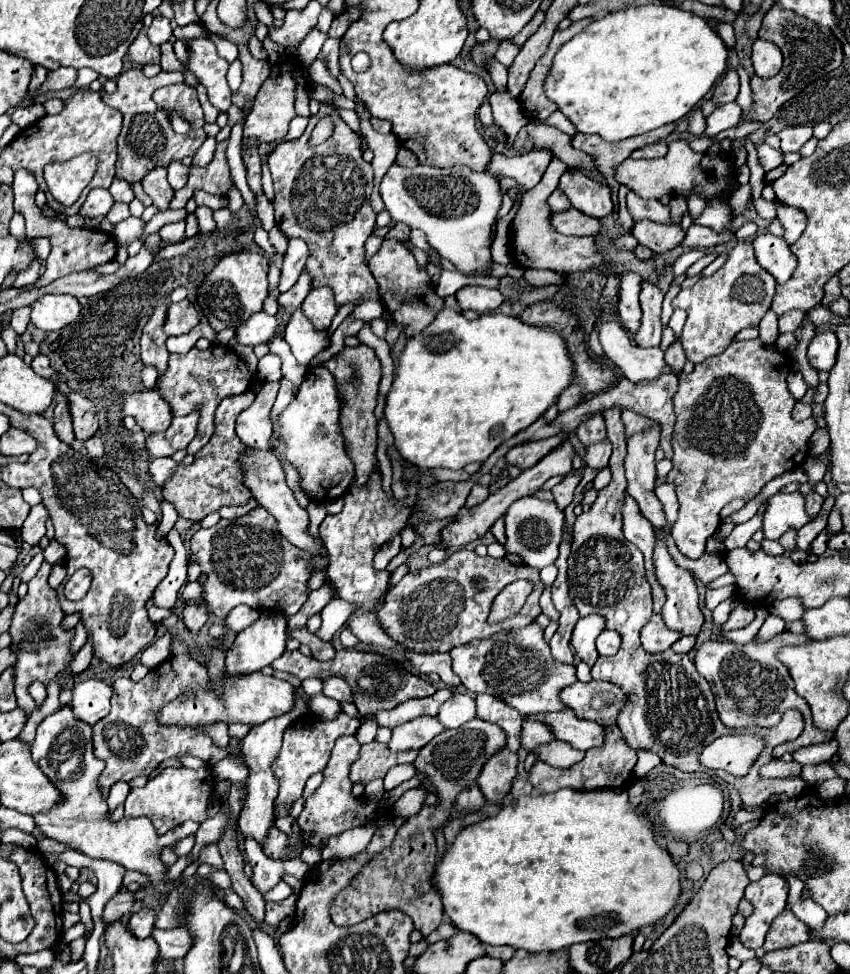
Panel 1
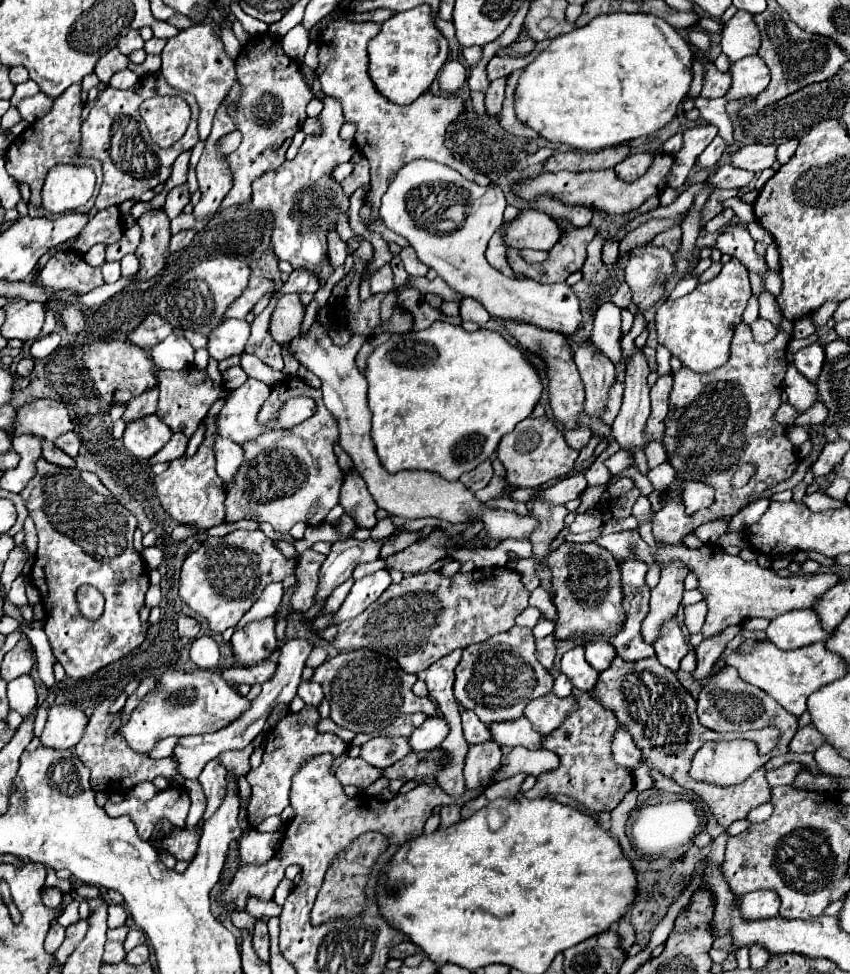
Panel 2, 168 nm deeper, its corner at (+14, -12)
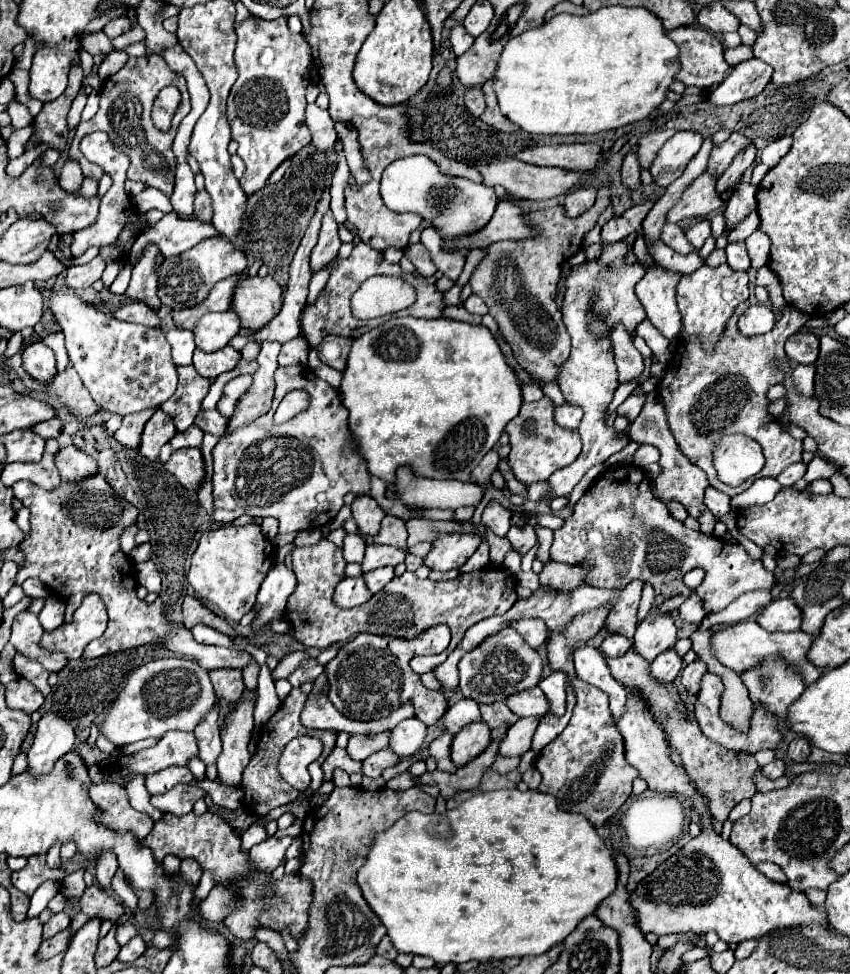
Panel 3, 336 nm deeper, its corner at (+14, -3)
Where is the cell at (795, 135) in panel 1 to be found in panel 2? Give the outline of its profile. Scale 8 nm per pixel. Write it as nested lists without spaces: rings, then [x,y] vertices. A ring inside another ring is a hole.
[[[751,144],[751,146],[743,146],[733,154],[733,166],[739,168],[747,168],[753,172],[761,172],[765,168],[771,168],[777,162],[777,146],[769,144]]]

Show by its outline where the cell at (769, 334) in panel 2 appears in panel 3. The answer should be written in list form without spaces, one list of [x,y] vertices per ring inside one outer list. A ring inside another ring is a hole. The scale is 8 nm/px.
[[[751,305],[743,315],[741,319],[737,321],[737,327],[743,335],[751,337],[751,335],[761,335],[761,333],[767,333],[771,331],[775,325],[775,313],[771,311],[771,307],[767,305]]]

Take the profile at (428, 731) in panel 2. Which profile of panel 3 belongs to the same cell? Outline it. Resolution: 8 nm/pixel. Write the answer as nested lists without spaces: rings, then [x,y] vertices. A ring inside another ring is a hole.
[[[411,717],[401,721],[397,727],[391,729],[389,749],[399,757],[411,757],[421,749],[421,743],[427,735],[427,725],[419,719]]]

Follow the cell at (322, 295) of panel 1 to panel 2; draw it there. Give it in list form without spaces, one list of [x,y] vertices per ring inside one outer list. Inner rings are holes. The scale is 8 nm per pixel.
[[[287,294],[283,296],[273,312],[271,318],[271,336],[279,342],[291,342],[295,336],[301,334],[301,324],[305,316],[305,306],[299,298],[299,294]]]

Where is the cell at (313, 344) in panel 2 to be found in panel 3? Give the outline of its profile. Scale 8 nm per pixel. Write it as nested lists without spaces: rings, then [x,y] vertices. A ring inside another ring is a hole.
[[[407,467],[397,471],[397,483],[393,487],[405,505],[417,505],[425,509],[459,509],[477,505],[483,499],[479,485],[415,477]]]

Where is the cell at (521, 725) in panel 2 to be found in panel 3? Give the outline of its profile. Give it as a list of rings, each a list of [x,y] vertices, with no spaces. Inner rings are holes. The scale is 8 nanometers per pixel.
[[[491,703],[491,705],[479,705],[481,721],[485,721],[491,729],[493,727],[511,727],[519,717],[505,707],[505,703]]]

